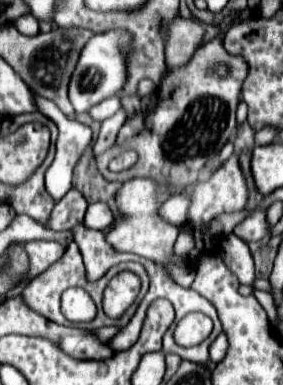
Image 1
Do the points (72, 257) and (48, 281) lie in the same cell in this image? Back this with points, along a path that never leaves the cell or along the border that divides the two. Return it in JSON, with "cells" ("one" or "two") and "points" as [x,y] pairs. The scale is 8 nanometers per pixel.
{"cells":"one","points":[[62,267]]}

